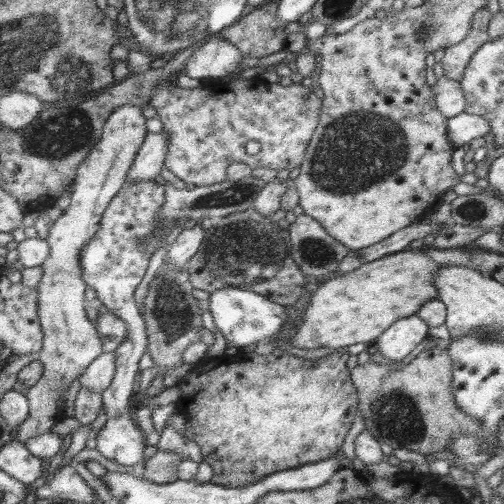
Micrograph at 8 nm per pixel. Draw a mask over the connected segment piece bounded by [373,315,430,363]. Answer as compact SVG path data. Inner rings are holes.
M417 315L399 319L374 341L373 350L395 363L401 362L420 342L430 336L428 329L426 322Z

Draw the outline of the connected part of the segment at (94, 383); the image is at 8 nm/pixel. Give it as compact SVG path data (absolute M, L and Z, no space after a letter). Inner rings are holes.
M114 351L103 352L88 365L86 372L79 376L80 384L86 390L101 393L110 386L114 374L116 374L115 370L116 353Z

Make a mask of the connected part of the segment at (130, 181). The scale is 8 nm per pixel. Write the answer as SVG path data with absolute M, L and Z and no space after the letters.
M147 132L140 150L136 153L123 187L129 188L142 182L155 181L165 165L168 152L168 132Z

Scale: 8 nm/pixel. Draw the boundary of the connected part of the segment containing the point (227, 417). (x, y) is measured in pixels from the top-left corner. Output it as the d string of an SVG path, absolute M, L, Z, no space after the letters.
M276 346L268 356L251 348L240 350L234 357L210 357L191 366L177 384L182 391L175 410L190 420L192 440L200 447L202 460L214 471L210 482L244 487L268 474L318 462L341 451L358 413L358 391L346 366L350 355L348 347L340 347L327 356L308 360Z

